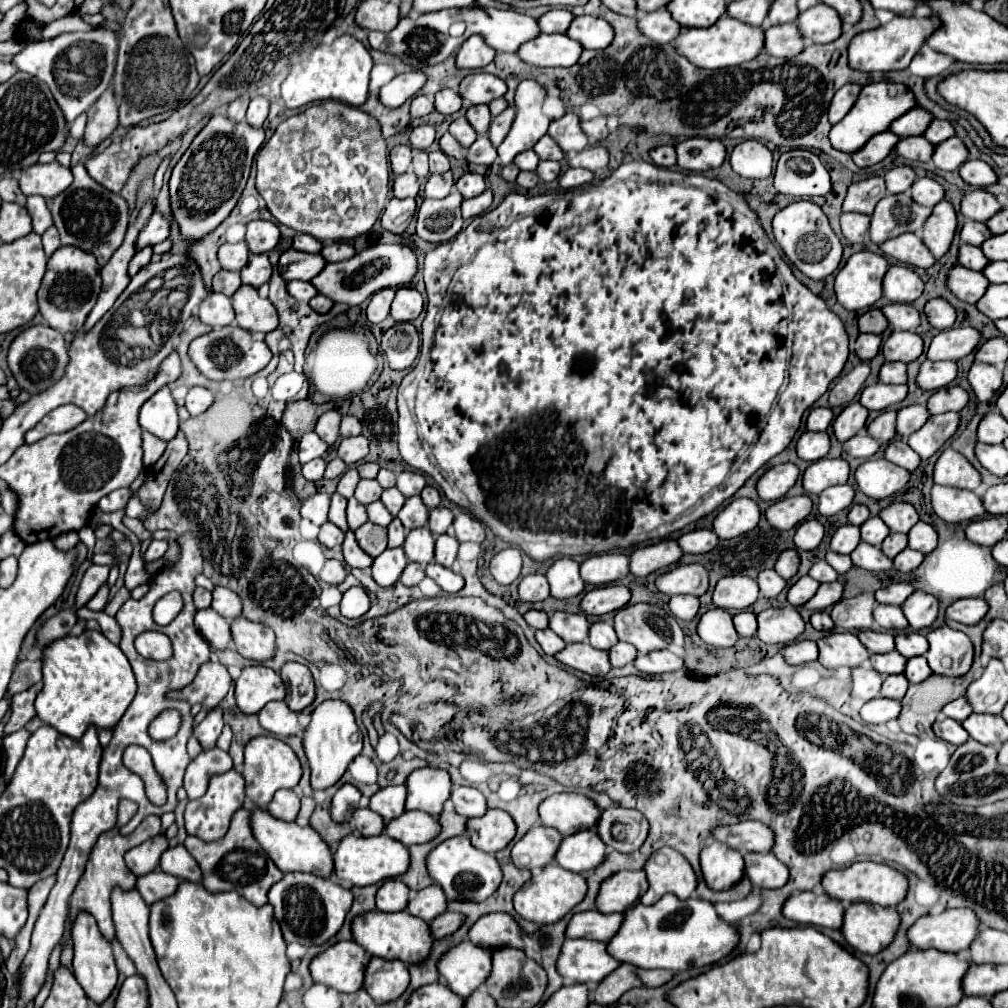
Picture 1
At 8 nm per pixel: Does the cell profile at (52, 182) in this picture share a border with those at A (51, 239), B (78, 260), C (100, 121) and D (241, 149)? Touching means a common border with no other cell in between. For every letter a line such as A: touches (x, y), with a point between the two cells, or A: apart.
A: apart
B: apart
C: apart
D: apart

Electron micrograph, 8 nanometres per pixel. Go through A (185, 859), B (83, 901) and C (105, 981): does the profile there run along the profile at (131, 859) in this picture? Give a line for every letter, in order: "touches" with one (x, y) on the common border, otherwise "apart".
A: touches (160, 858)
B: touches (132, 848)
C: apart

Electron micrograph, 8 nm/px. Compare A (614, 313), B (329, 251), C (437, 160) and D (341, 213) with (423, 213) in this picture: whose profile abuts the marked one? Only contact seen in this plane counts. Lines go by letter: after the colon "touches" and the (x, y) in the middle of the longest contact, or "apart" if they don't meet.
A: touches (455, 235)
B: apart
C: apart
D: apart

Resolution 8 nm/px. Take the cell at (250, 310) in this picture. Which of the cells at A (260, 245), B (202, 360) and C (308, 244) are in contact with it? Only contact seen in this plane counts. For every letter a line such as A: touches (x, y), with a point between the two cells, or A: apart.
A: apart
B: touches (243, 328)
C: apart

